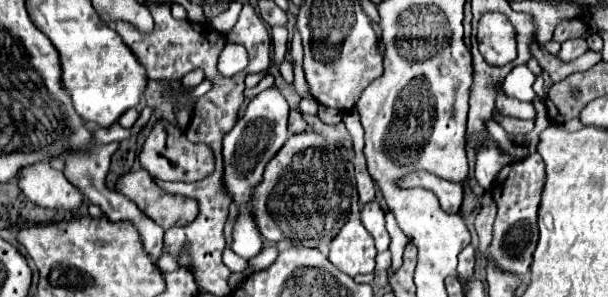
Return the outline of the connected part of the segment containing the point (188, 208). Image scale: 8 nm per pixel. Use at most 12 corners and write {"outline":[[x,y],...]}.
{"outline":[[143,168],[117,192],[165,230],[197,216],[195,200],[167,194]]}

